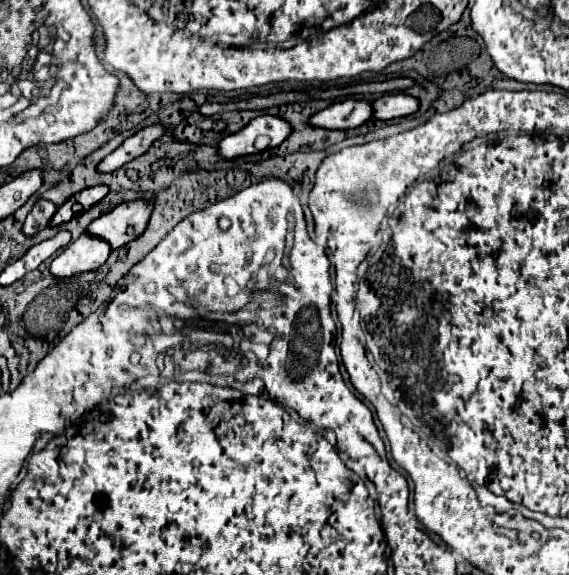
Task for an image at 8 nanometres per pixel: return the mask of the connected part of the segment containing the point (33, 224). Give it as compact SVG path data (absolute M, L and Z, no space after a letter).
M39 200L39 202L33 206L33 210L29 212L29 216L27 216L25 224L23 224L23 234L31 238L31 236L35 236L39 230L47 228L51 216L55 214L55 210L57 210L57 206L55 206L53 202L49 202L49 200Z

